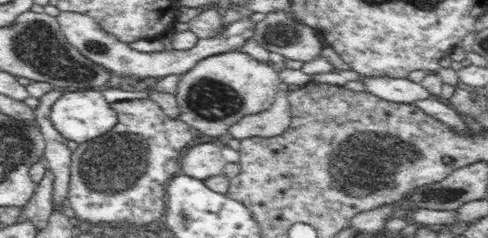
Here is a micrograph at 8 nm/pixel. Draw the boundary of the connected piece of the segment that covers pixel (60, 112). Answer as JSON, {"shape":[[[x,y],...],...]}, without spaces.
{"shape":[[[88,89],[86,91],[64,91],[64,93],[52,104],[50,112],[51,122],[59,133],[70,141],[93,142],[102,140],[117,123],[118,118],[111,103],[102,95],[100,89]]]}

